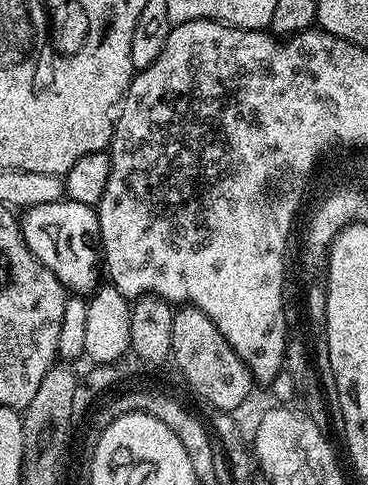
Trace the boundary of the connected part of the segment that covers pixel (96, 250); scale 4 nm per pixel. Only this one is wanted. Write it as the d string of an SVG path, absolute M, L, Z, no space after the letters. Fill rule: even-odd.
M63 197L48 205L25 208L20 226L30 252L71 292L90 293L99 286L100 240L95 208Z

